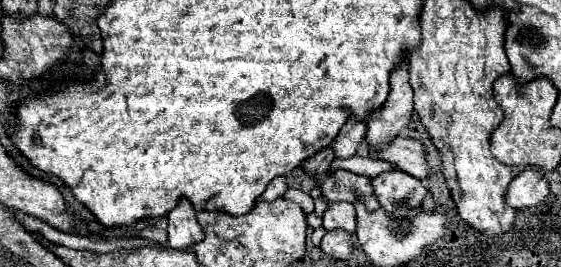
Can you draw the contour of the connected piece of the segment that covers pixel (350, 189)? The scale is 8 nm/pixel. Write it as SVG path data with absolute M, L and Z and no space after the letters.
M336 170L322 182L322 194L330 202L354 202L360 200L366 210L378 210L380 204L374 196L372 180L348 170Z

